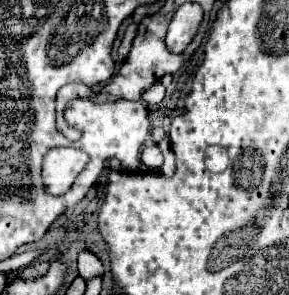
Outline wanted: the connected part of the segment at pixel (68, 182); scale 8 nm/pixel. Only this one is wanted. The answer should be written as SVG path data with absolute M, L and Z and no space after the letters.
M56 147L48 151L42 167L42 181L52 195L64 194L74 183L76 175L88 163L88 155L72 147Z

